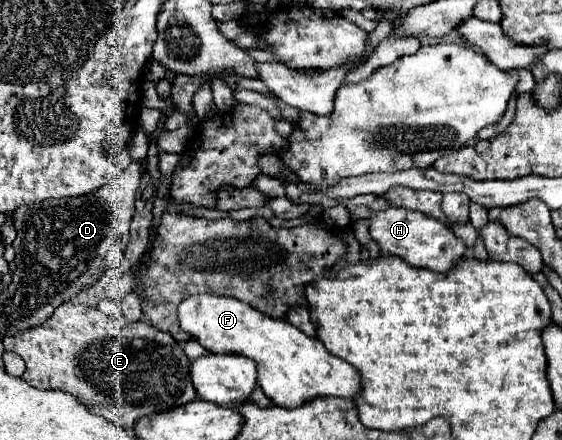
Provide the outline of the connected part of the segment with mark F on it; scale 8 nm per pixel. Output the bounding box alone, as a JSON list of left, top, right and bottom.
[178,295,362,409]

